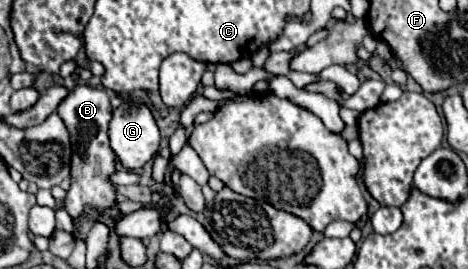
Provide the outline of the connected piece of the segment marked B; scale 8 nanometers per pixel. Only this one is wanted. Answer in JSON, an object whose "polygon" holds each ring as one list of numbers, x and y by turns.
{"polygon":[[75,86,69,96,59,104,57,114,67,124,71,136,71,188,65,196,65,208,73,220,85,214,85,208,93,208,99,216,103,216,115,204,115,184,111,182,111,174,115,172,117,156,109,146,109,122,111,122,111,104,109,96,103,88,93,86]]}

